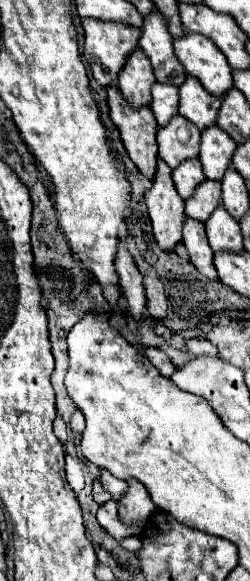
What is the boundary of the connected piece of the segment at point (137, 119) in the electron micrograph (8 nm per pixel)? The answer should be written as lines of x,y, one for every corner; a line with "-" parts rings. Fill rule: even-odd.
115,86
107,90
107,96
111,120
121,132
129,158
145,178
153,180
157,168
157,120
151,108
131,108

